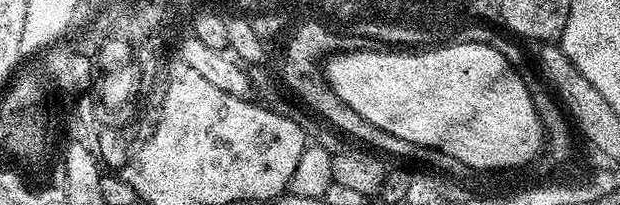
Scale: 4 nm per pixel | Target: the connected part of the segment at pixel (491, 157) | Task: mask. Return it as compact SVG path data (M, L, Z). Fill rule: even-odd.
M454 42L424 50L371 51L375 50L330 55L324 61L323 75L355 114L379 130L451 154L471 170L521 168L542 155L544 126L531 94L499 50Z

